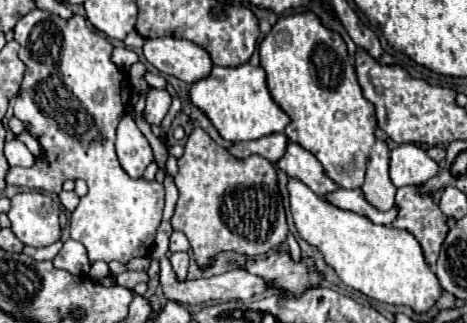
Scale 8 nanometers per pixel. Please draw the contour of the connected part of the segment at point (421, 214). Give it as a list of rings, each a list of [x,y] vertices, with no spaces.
[[[401,187],[397,189],[395,205],[399,207],[399,215],[393,221],[393,227],[405,229],[415,235],[423,249],[427,265],[433,267],[439,257],[443,237],[447,237],[449,233],[449,227],[443,213],[439,213],[437,203],[433,203],[431,197],[419,195],[417,187]]]

